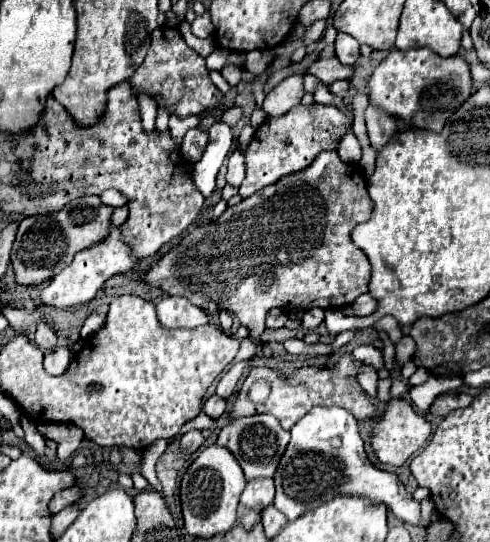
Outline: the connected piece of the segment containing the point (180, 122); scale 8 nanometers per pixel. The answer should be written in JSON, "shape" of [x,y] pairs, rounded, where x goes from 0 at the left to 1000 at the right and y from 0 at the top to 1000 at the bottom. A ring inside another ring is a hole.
{"shape":[[[349,214],[345,218],[345,236],[349,236],[349,255],[357,262],[361,273],[369,273],[369,251],[378,251],[378,244],[386,236],[398,236],[406,229],[406,214],[386,214],[386,218],[361,218]]]}

